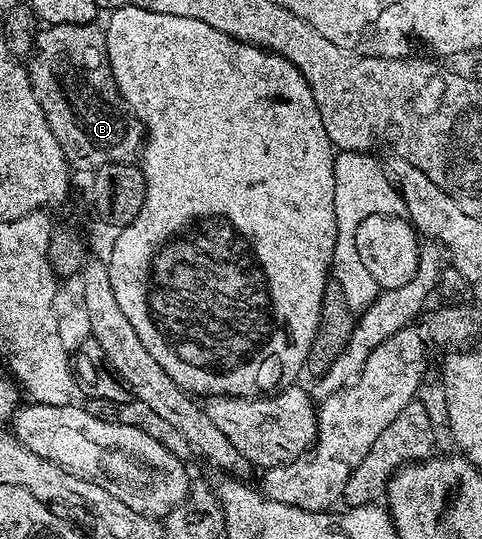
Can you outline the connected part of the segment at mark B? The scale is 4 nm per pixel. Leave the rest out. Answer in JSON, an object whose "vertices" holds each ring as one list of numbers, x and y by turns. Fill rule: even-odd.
{"vertices":[[99,23,50,24,41,27,26,67,34,98,38,98,38,106,42,106,42,114,50,130,54,130,54,138,58,138,58,146,62,146,62,154,73,169,81,168,91,173,107,164,130,164,137,159,146,135,144,125,132,113,114,82,106,54,104,30]]}

